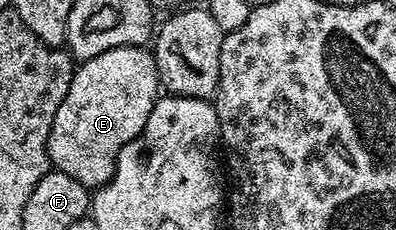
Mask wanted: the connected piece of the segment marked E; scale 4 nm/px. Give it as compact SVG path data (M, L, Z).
M122 46L109 48L109 52L101 52L101 56L82 59L75 67L75 75L69 84L69 92L65 92L65 100L61 100L61 108L57 108L57 116L53 116L53 128L47 141L50 165L73 176L73 180L85 187L106 186L115 171L115 158L121 148L143 133L145 120L149 120L149 112L153 112L160 97L159 73L155 55L150 49Z

